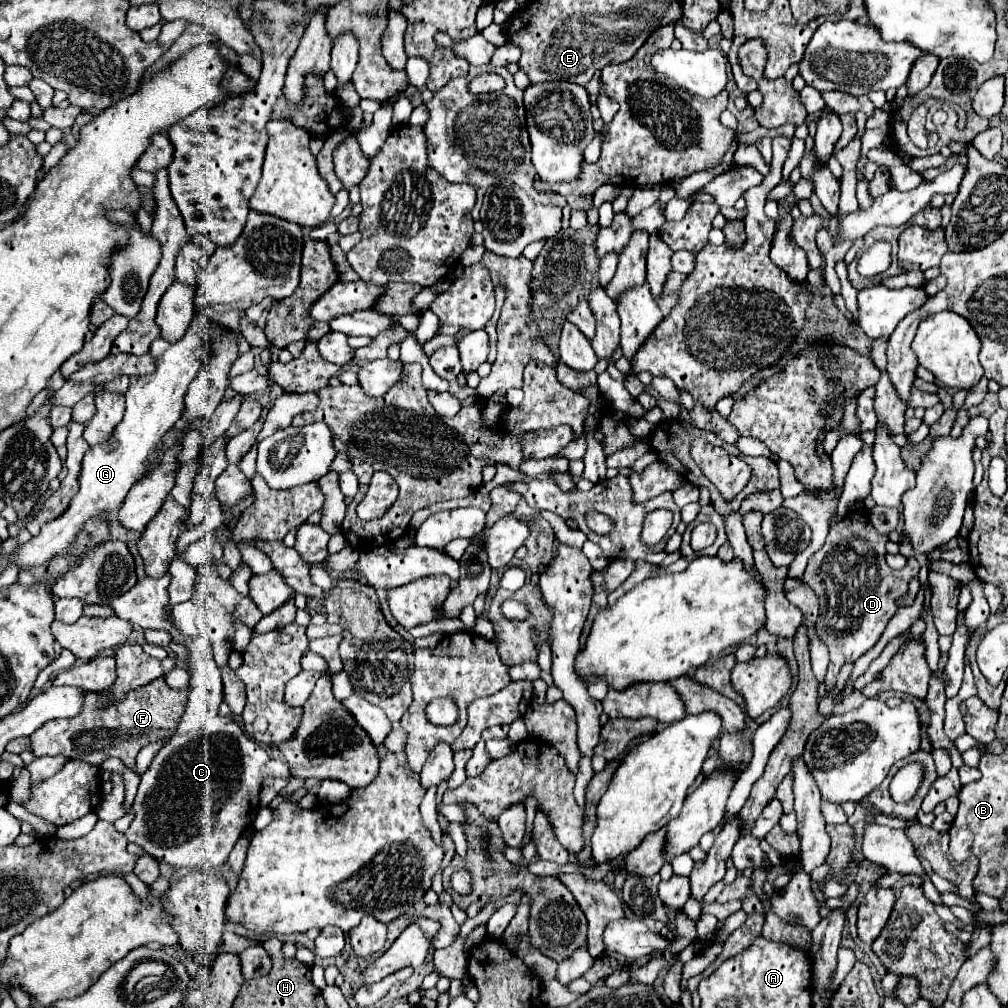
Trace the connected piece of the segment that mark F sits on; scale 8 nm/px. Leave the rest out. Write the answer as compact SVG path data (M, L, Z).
M156 678L154 682L140 686L126 694L126 698L118 706L110 706L106 710L100 710L100 694L86 694L84 710L70 718L70 720L52 720L46 722L36 730L36 734L30 734L32 742L32 754L34 756L68 756L70 760L84 760L90 764L100 766L108 756L114 756L122 760L122 764L130 770L134 770L136 754L150 742L156 740L168 740L184 710L188 690L174 690L166 686L164 678Z

